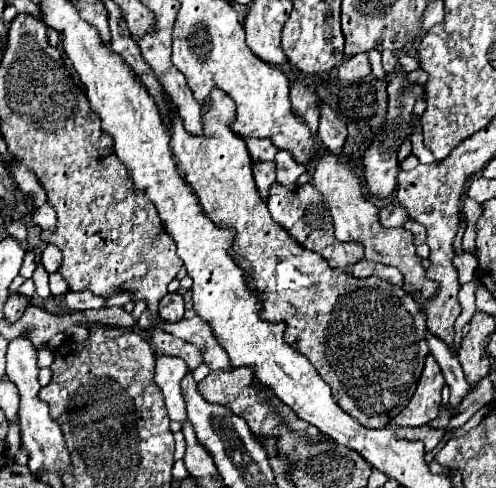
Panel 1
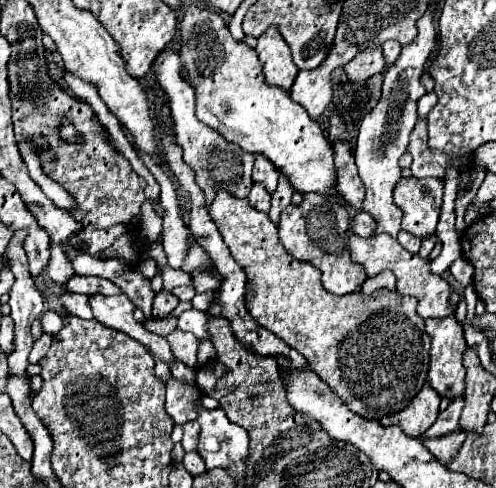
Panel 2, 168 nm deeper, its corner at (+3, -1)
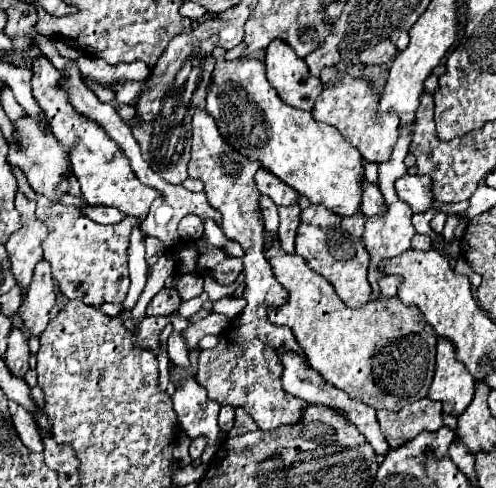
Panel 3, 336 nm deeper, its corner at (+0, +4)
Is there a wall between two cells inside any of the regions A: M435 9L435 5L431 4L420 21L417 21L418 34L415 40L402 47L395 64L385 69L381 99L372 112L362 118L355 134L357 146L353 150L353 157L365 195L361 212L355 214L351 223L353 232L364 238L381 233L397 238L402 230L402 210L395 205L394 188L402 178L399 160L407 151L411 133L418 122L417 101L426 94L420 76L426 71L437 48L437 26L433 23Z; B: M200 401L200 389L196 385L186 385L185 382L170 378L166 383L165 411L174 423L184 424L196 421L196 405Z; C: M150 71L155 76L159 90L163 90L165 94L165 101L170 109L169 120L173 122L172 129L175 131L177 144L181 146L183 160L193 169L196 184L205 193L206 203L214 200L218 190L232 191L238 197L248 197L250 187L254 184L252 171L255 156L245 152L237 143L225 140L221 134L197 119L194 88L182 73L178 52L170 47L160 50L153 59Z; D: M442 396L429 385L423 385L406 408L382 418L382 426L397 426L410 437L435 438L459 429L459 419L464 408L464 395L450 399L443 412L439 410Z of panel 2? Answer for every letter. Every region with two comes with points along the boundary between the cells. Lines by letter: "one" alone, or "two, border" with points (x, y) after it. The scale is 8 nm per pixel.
A: two, border (361, 210), (365, 211), (376, 222), (376, 233)
B: one
C: one
D: two, border (439, 410), (434, 422), (419, 436)

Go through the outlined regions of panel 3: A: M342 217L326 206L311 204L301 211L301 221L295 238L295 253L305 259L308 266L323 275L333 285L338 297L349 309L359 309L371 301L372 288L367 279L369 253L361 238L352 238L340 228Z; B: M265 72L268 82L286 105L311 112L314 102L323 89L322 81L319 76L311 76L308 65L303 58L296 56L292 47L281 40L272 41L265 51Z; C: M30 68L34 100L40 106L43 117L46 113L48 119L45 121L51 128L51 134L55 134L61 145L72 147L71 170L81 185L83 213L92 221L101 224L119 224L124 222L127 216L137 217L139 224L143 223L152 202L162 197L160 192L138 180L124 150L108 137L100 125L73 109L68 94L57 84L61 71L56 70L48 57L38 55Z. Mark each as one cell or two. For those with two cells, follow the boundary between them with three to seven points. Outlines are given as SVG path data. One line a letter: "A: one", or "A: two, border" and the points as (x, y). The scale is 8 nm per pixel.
A: one
B: one
C: two, border (84, 203), (90, 204), (93, 207), (99, 205), (114, 207), (126, 216)

